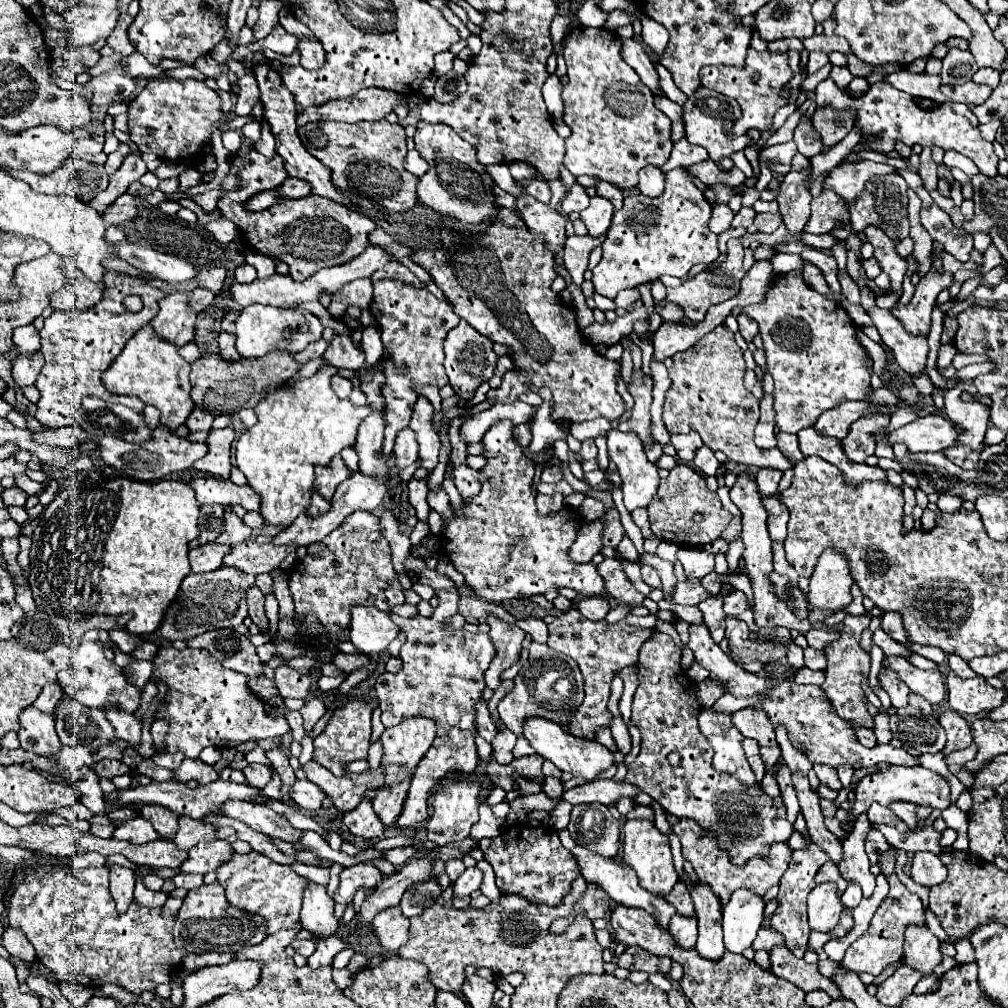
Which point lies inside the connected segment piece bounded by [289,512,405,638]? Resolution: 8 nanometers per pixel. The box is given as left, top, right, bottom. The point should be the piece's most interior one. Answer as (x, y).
(338, 574)

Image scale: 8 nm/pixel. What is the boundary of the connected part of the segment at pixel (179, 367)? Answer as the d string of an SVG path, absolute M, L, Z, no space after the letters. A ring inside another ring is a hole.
M143 326L123 348L123 352L113 360L113 364L103 372L101 380L111 394L137 396L145 404L161 410L161 424L175 430L185 424L187 416L193 412L193 400L189 396L189 362L177 352L177 346L161 340L151 326Z

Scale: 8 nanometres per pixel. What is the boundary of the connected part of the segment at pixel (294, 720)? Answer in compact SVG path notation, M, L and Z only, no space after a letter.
M287 712L287 714L285 714L285 718L289 720L293 740L301 742L305 736L311 736L311 732L307 732L307 730L303 728L303 720L301 720L301 714L299 714L299 712Z

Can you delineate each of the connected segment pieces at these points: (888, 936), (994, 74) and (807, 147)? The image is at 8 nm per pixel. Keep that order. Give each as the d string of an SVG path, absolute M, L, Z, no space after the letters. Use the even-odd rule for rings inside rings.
M893 848L881 856L879 866L881 866L881 872L887 876L889 894L881 902L877 912L873 914L873 920L871 920L867 932L847 948L845 958L843 958L843 966L847 970L851 970L851 972L869 972L873 976L879 976L887 966L897 964L903 958L903 932L909 924L925 926L925 914L923 914L923 904L921 904L919 896L911 894L899 882L897 874L895 874L895 868L893 868L895 866L895 850Z
M979 68L973 76L973 82L985 84L989 88L997 88L999 86L999 72L995 68Z
M801 122L797 128L795 128L795 144L797 144L797 150L807 156L807 158L813 158L815 154L819 154L823 150L821 146L821 136L817 132L813 132L813 126L811 122Z

